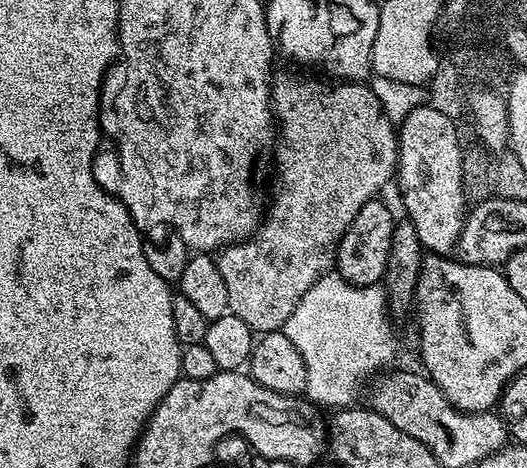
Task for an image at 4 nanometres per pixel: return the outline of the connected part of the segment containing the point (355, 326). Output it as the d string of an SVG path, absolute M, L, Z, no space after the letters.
M328 274L313 282L313 286L305 290L305 298L297 302L297 310L289 314L289 322L285 322L281 329L289 338L289 342L297 346L301 358L305 358L306 399L312 405L324 404L325 407L331 408L330 410L354 405L358 401L355 399L358 398L363 383L365 388L372 377L394 365L391 363L395 360L395 332L391 329L391 323L393 320L388 311L387 294L379 284L359 288L348 280L341 279L338 274Z

